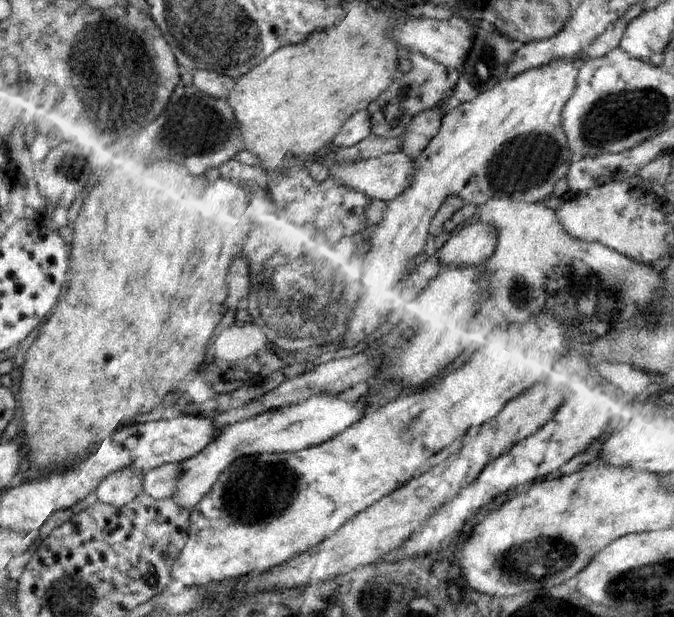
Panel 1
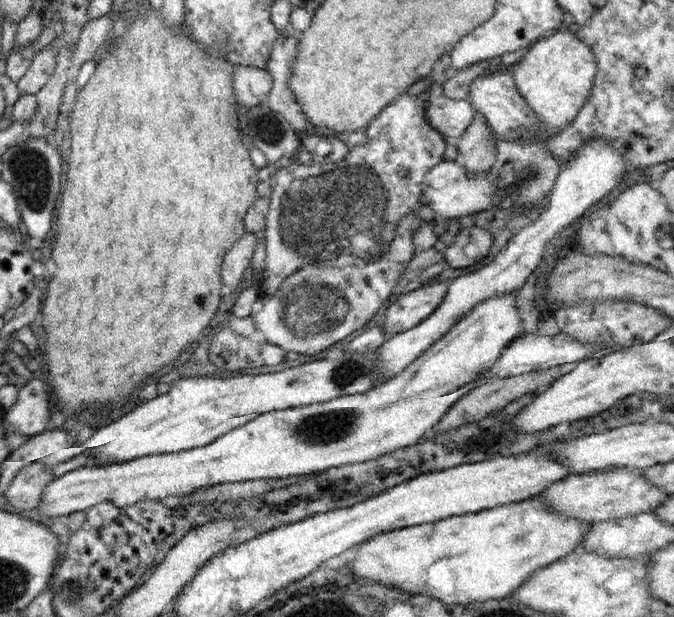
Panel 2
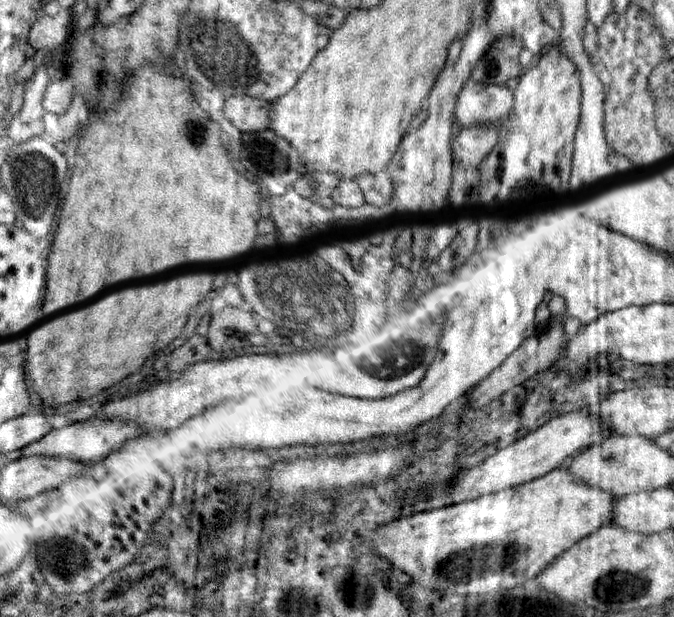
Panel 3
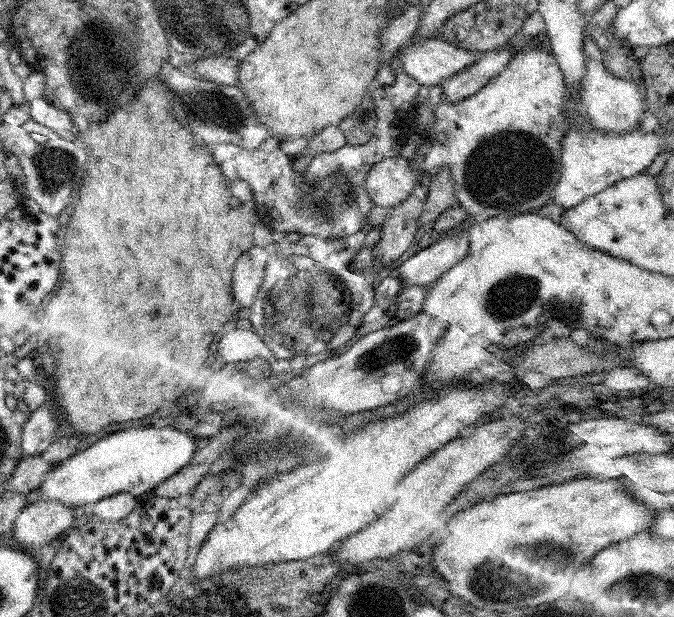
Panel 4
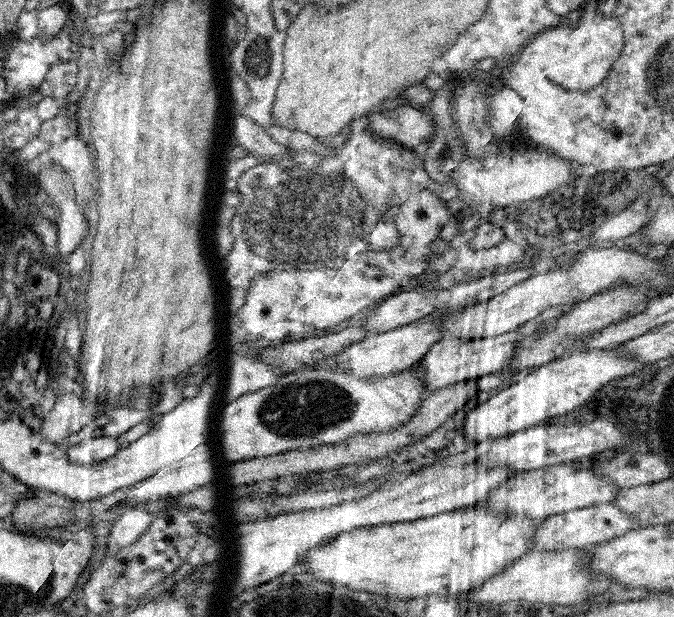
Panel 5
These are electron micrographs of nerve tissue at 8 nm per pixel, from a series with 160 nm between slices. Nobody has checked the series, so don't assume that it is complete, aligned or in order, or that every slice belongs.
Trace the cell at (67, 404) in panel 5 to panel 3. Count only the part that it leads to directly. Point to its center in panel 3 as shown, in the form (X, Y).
(10, 401)

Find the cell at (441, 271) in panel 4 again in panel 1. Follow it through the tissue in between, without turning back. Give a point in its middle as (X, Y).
(470, 247)

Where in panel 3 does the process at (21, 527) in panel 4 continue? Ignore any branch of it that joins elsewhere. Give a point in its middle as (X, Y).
(596, 271)

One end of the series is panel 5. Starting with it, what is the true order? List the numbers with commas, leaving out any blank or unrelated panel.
5, 2, 3, 4, 1

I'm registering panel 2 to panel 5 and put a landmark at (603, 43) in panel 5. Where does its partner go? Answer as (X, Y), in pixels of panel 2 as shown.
(582, 60)

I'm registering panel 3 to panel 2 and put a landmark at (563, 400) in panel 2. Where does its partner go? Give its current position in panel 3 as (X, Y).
(547, 381)

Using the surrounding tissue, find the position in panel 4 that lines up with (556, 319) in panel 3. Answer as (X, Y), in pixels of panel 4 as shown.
(552, 336)

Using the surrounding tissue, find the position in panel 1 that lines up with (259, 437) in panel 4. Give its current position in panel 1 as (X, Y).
(252, 429)

